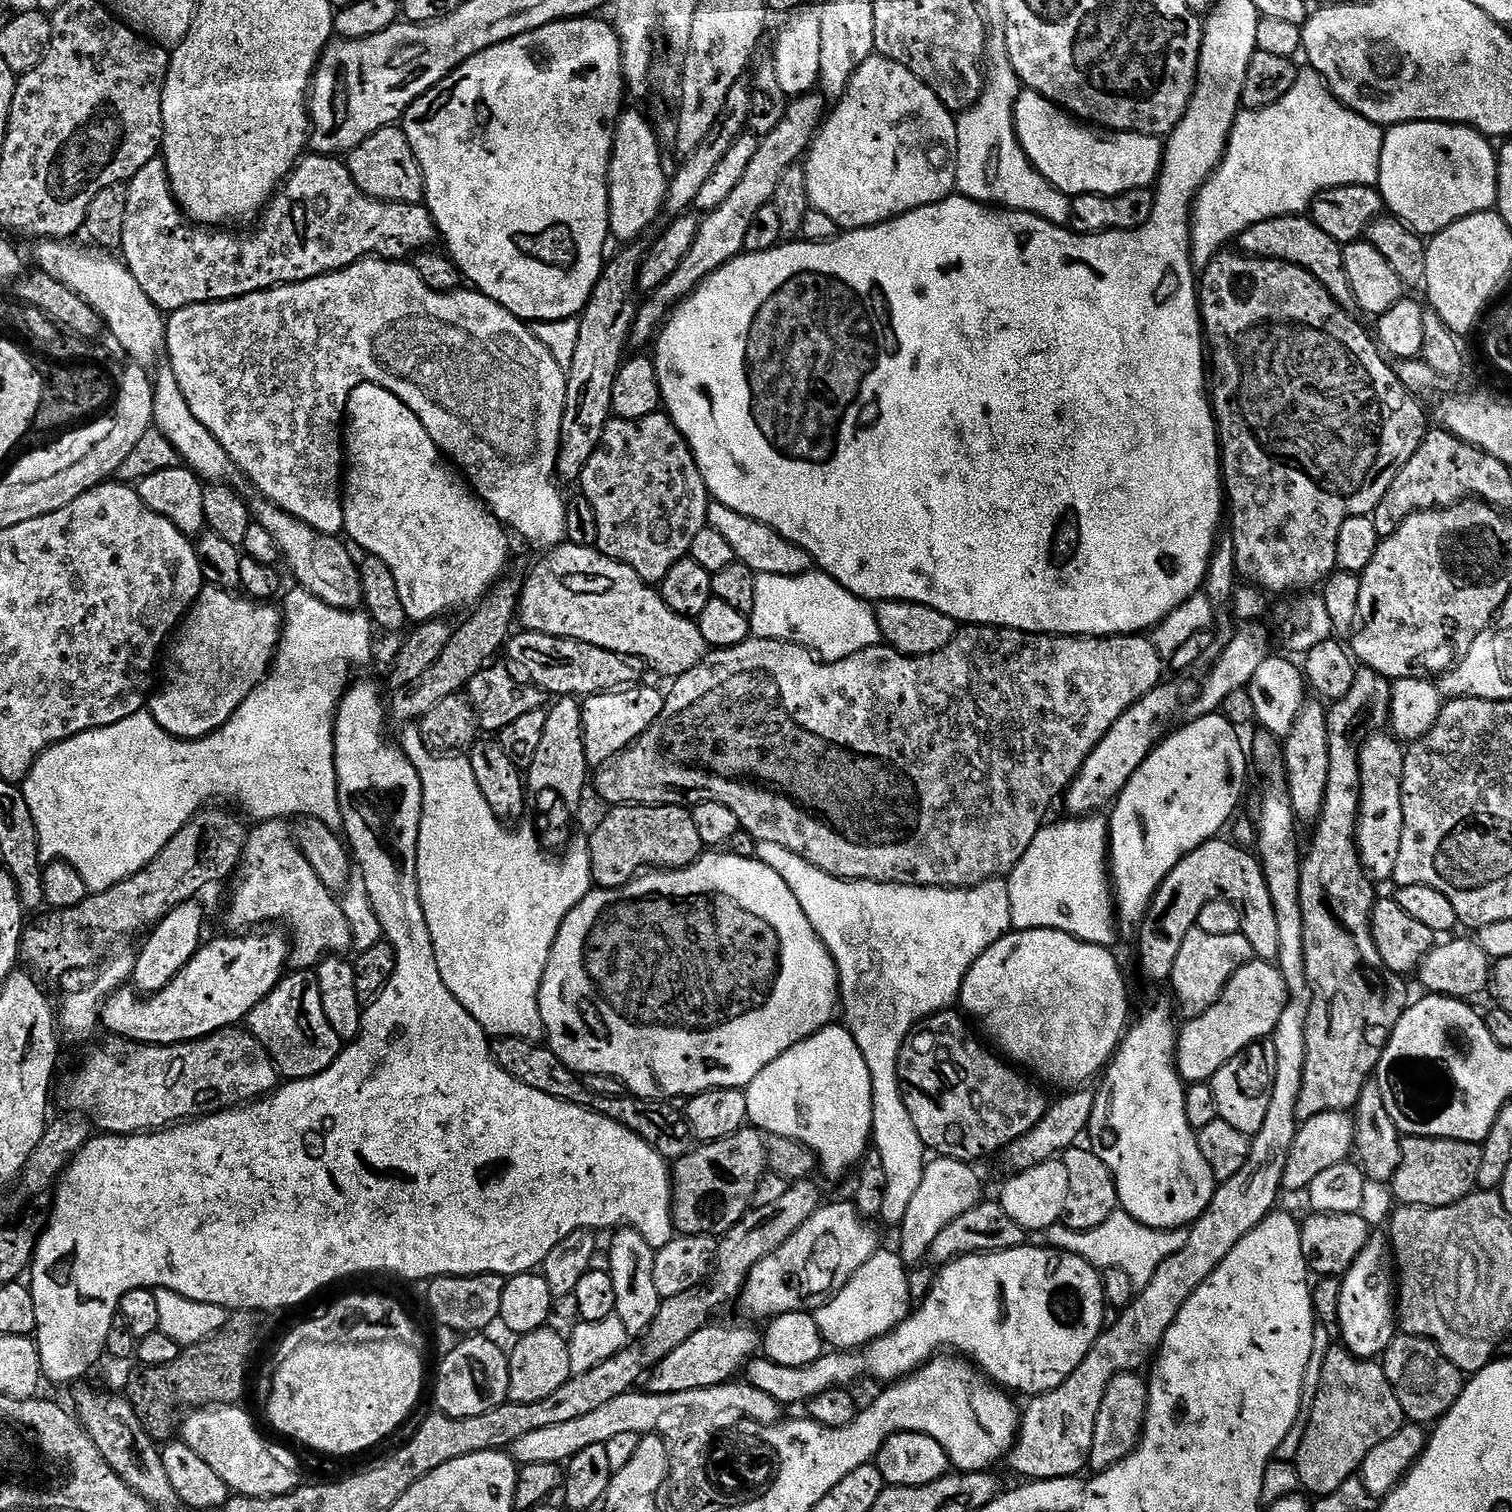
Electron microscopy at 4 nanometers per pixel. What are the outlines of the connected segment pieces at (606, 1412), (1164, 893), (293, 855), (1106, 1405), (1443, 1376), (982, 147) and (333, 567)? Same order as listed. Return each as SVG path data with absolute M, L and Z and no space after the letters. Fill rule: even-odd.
M729 1382L713 1388L701 1388L698 1392L669 1395L633 1390L598 1406L598 1410L585 1414L583 1418L573 1418L571 1422L546 1426L542 1430L533 1430L530 1434L523 1435L511 1444L510 1455L520 1466L534 1462L563 1465L572 1460L578 1450L586 1450L586 1446L607 1444L618 1434L634 1434L640 1437L660 1433L667 1448L667 1457L672 1457L672 1464L678 1466L673 1476L676 1480L688 1480L701 1469L703 1447L714 1440L720 1430L732 1429L742 1420L774 1424L781 1419L781 1405L777 1404L774 1398L770 1398L770 1394L762 1394L762 1390L747 1382L736 1383Z
M1224 839L1207 840L1193 852L1181 856L1178 866L1160 883L1148 915L1138 928L1140 968L1150 979L1167 981L1171 977L1177 943L1196 927L1202 906L1211 900L1225 900L1238 910L1240 931L1259 959L1274 962L1278 958L1278 918L1274 914L1274 902L1270 902L1270 886L1266 886L1264 869L1247 847Z
M287 819L282 820L266 820L255 825L248 834L248 840L244 843L244 852L240 855L240 863L238 871L235 873L234 881L236 885L232 888L232 901L228 904L228 924L232 930L248 930L251 924L260 924L259 926L267 925L269 922L279 922L281 925L289 924L292 927L290 931L290 964L296 970L312 970L326 956L333 954L347 953L353 947L350 923L346 920L346 915L343 913L341 901L330 890L326 890L326 886L322 886L318 874L314 874L314 866L310 866L310 862L306 862L306 858L300 852L300 847L296 844L294 828Z
M1139 1371L1119 1372L1106 1386L1106 1398L1098 1406L1098 1418L1094 1422L1094 1442L1090 1446L1088 1463L1093 1473L1105 1472L1122 1458L1134 1451L1144 1431L1144 1415L1148 1409L1148 1386Z
M1398 1334L1390 1342L1390 1346L1382 1357L1384 1373L1402 1406L1405 1417L1411 1423L1421 1426L1435 1425L1458 1402L1460 1392L1464 1389L1466 1383L1465 1373L1454 1367L1447 1358L1442 1354L1442 1350L1434 1341L1427 1340L1425 1336L1409 1336L1407 1334Z
M993 39L987 45L986 56L986 79L980 97L974 106L959 113L956 121L956 187L959 195L1005 210L1029 212L1052 224L1067 225L1072 218L1070 197L1042 178L1038 169L1028 161L1028 155L1020 149L1013 108L1022 85L1014 74L1014 66L1010 66L1003 39Z
M256 494L253 497L248 500L248 509L252 511L252 519L255 523L266 526L270 534L274 534L280 547L283 563L285 565L288 563L289 570L296 575L295 583L305 588L310 594L322 598L322 602L330 606L349 610L359 609L364 598L364 591L360 581L358 560L357 557L354 558L348 553L349 545L343 539L327 536L306 526L306 522L294 518L288 512L283 512L281 508L277 508L272 501L264 499L263 496Z

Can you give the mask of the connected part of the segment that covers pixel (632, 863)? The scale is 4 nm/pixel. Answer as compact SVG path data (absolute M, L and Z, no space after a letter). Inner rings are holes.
M675 804L659 806L612 806L600 820L600 825L588 836L590 850L590 866L592 867L592 883L596 888L621 888L636 879L641 870L655 866L660 870L685 868L688 864L700 859L705 851L702 838L698 838L698 830L694 830L694 818L687 807Z

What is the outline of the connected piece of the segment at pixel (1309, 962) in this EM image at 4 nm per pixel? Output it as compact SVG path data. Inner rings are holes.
M1360 666L1357 667L1354 686L1350 694L1346 694L1341 700L1335 701L1328 708L1328 737L1330 738L1330 778L1326 782L1326 798L1324 799L1324 809L1320 811L1320 819L1315 825L1316 833L1312 836L1312 845L1308 852L1303 853L1300 862L1300 902L1302 904L1302 942L1304 943L1304 976L1308 979L1308 1017L1306 1018L1306 1066L1302 1070L1302 1094L1298 1094L1298 1110L1296 1111L1297 1121L1303 1122L1314 1118L1318 1114L1327 1112L1348 1112L1355 1109L1358 1098L1362 1094L1362 1086L1366 1086L1368 1081L1373 1079L1378 1062L1382 1058L1384 1048L1388 1044L1390 1034L1402 1018L1402 1014L1408 1009L1410 997L1408 988L1404 985L1405 977L1389 970L1382 962L1382 954L1378 954L1378 946L1374 946L1372 937L1372 908L1378 899L1376 893L1377 885L1374 883L1368 871L1362 866L1360 861L1360 851L1356 845L1356 819L1360 816L1360 751L1362 746L1371 736L1377 732L1383 732L1389 727L1392 715L1392 686L1393 681L1387 680L1382 674L1374 670Z

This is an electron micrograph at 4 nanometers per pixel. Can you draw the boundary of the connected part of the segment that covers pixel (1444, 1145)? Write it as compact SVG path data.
M1404 1136L1400 1142L1401 1161L1390 1181L1393 1197L1401 1205L1441 1208L1465 1200L1476 1188L1478 1166L1482 1166L1479 1144L1461 1140L1439 1140L1429 1136Z

